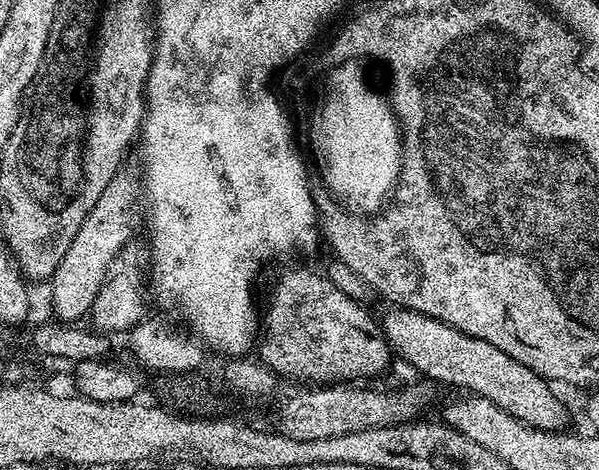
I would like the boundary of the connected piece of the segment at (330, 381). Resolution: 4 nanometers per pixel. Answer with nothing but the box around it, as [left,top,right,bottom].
[257,269,393,387]

